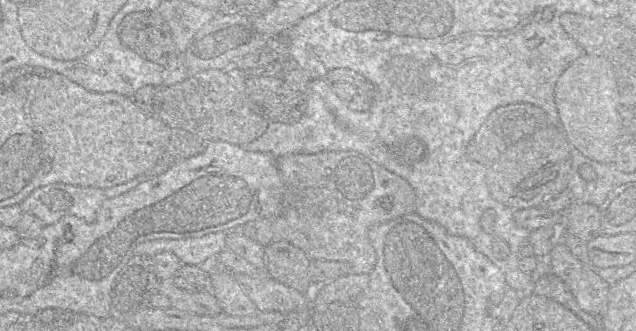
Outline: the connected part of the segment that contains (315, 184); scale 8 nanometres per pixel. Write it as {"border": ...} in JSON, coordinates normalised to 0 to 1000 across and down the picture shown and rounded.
{"border":[[[519,456],[497,465],[453,465],[436,477],[434,495],[448,562],[443,616],[437,640],[426,656],[388,671],[387,677],[374,683],[365,695],[410,737],[414,746],[418,746],[429,731],[448,725],[472,749],[487,785],[508,782],[519,789],[539,789],[550,801],[553,825],[582,828],[593,795],[593,764],[580,725],[582,692],[593,677],[607,674],[654,640],[654,586],[648,562],[632,535],[610,517],[568,462],[558,456]]]}

